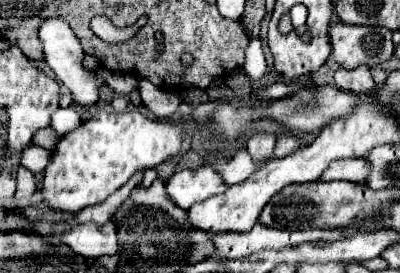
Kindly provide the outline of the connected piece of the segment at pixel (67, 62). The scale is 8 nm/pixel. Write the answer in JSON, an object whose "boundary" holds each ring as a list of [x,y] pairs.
{"boundary":[[[47,18],[47,20],[43,20],[43,24],[39,28],[39,40],[43,42],[47,66],[69,88],[69,92],[73,94],[75,104],[79,104],[79,106],[97,104],[99,102],[99,88],[105,84],[105,78],[95,70],[85,70],[83,68],[83,56],[85,54],[83,54],[83,48],[79,44],[77,36],[71,32],[71,28],[63,20]]]}

